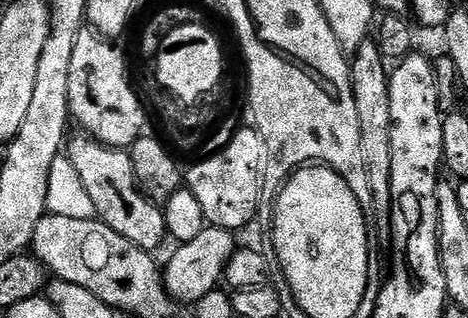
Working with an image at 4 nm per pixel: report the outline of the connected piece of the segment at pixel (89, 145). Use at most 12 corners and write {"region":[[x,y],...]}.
{"region":[[79,133],[65,147],[93,212],[141,250],[168,238],[130,154]]}

